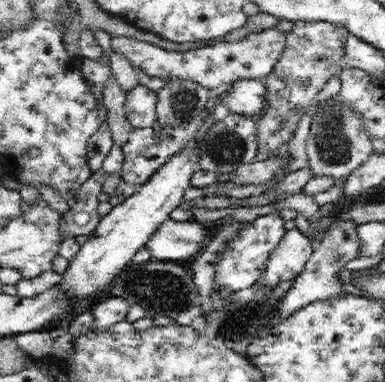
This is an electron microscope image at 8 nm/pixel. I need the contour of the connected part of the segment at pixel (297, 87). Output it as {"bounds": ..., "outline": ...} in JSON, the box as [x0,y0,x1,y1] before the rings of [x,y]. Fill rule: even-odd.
{"bounds":[257,20,351,157],"outline":[[[321,20],[297,22],[293,30],[287,32],[287,47],[267,81],[271,107],[261,119],[257,119],[261,130],[259,157],[266,157],[265,153],[271,148],[276,148],[293,135],[301,117],[309,113],[308,107],[318,99],[325,85],[343,69],[349,35],[351,33],[346,25]]]}

